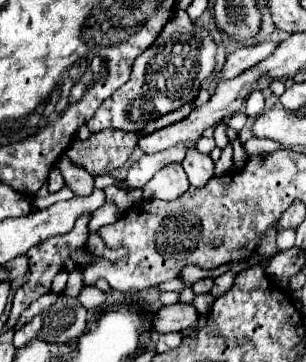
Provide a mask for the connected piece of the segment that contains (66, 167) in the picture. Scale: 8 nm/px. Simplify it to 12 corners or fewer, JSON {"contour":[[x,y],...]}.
{"contour":[[61,157],[57,167],[75,195],[93,193],[93,177]]}

